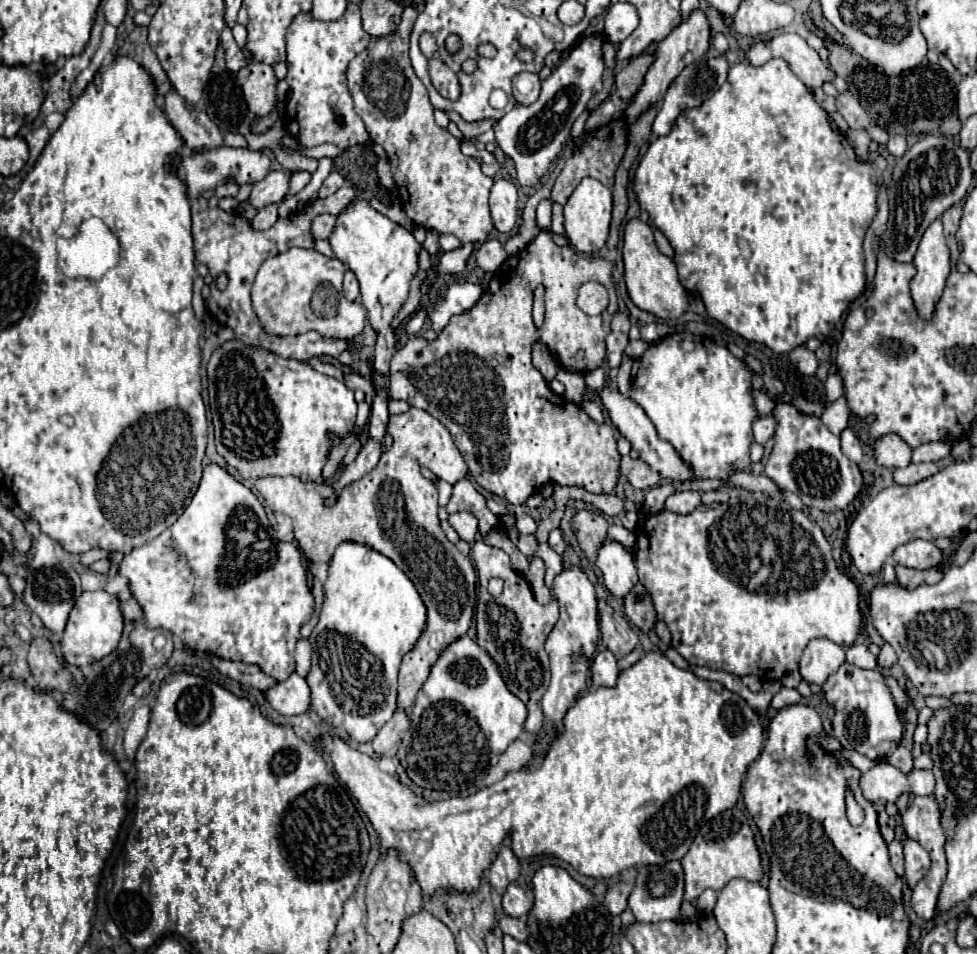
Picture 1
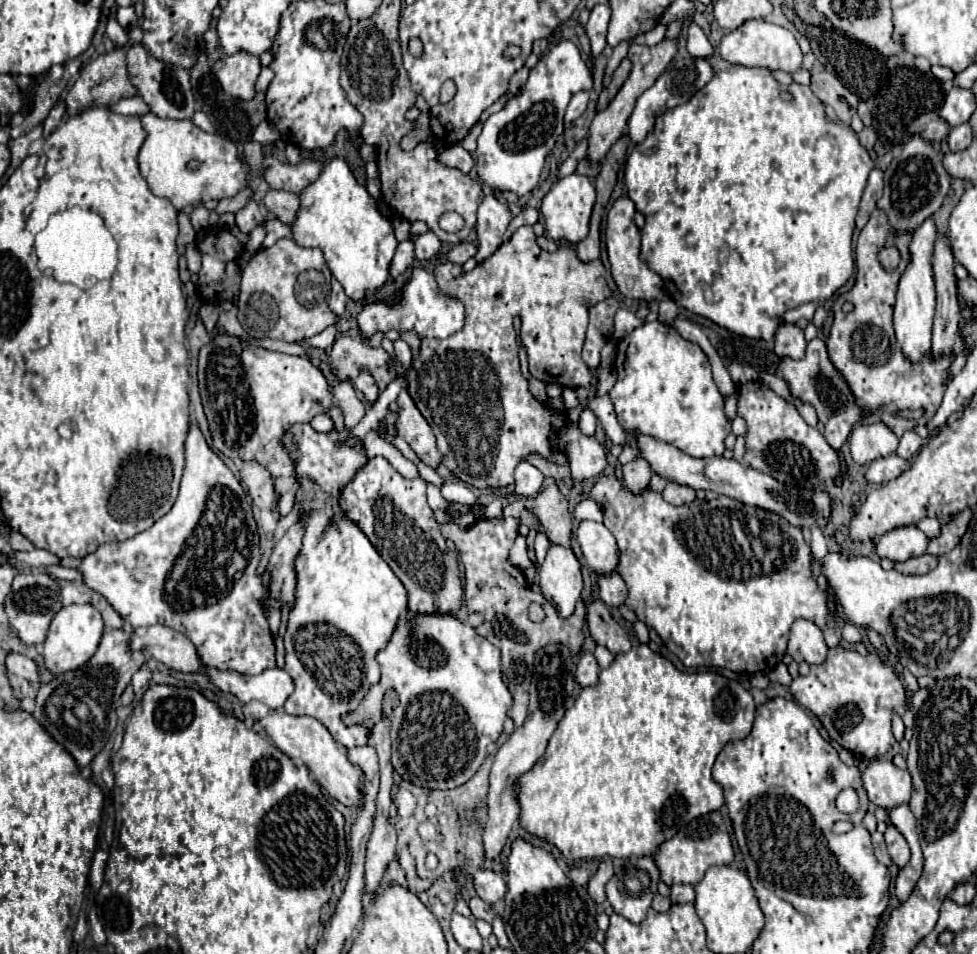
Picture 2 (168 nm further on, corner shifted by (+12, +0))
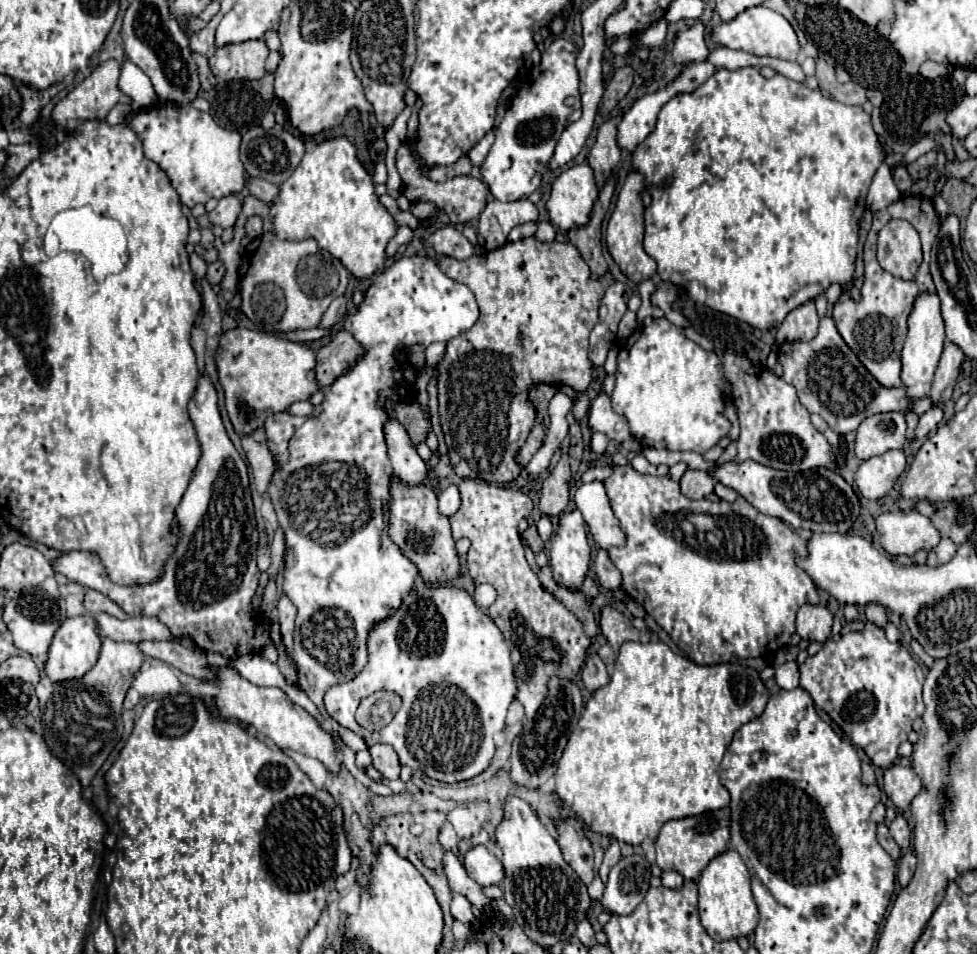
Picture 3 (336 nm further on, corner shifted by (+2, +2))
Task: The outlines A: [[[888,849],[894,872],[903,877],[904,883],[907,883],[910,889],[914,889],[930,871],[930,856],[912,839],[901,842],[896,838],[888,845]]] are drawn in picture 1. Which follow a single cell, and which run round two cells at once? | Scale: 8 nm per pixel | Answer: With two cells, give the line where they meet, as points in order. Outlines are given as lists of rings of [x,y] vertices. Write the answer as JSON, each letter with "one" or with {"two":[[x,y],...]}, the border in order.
{"A":{"two":[[903,842],[904,859],[903,876]]}}

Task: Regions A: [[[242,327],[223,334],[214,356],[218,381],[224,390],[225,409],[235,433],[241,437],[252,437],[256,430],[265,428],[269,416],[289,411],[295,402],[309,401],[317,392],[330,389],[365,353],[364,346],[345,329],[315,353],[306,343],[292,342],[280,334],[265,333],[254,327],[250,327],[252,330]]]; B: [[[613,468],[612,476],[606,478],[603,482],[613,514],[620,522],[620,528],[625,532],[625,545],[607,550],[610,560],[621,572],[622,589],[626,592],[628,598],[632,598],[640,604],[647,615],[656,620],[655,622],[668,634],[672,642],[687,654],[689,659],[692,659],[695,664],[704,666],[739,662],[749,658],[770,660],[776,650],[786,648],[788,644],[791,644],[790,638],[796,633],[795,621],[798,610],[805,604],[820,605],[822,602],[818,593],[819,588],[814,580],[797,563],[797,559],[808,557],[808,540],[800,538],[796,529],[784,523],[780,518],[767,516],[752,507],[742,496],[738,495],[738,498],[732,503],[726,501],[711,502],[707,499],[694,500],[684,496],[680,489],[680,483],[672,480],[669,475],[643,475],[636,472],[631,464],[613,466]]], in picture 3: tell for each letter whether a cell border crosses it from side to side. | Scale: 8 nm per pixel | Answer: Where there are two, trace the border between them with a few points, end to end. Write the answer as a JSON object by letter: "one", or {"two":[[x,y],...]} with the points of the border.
{"A":{"two":[[316,353],[316,364],[313,374],[316,378],[316,384],[321,390]]},"B":"one"}

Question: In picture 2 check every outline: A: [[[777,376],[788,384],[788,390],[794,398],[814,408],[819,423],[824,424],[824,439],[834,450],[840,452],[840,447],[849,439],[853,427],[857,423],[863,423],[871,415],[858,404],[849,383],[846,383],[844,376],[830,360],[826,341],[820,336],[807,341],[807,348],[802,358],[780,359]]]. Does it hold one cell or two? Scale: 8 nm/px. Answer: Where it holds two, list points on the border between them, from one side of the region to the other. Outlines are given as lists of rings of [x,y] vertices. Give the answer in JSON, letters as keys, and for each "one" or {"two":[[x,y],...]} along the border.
{"A":"one"}

